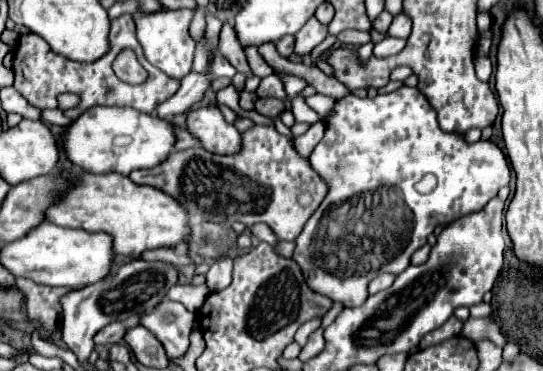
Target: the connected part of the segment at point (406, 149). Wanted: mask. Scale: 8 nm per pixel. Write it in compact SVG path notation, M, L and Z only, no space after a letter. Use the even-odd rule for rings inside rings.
M298 76L284 78L286 94L292 98L295 121L309 124L323 121L326 126L324 138L310 154L310 164L328 180L330 192L296 238L292 258L300 266L310 290L346 308L362 306L368 296L370 280L384 272L404 272L410 266L414 250L426 244L426 238L436 226L484 208L484 204L510 182L508 160L490 140L468 144L462 136L442 132L436 110L418 88L402 86L390 94L378 94L376 98L348 94L322 119L298 96L306 86L307 82ZM380 192L386 192L380 202L392 204L376 204L376 194ZM344 206L350 206L350 210L342 210ZM318 224L318 240L322 244L316 250L326 250L326 268L376 270L358 276L336 276L336 272L320 268L314 250Z

